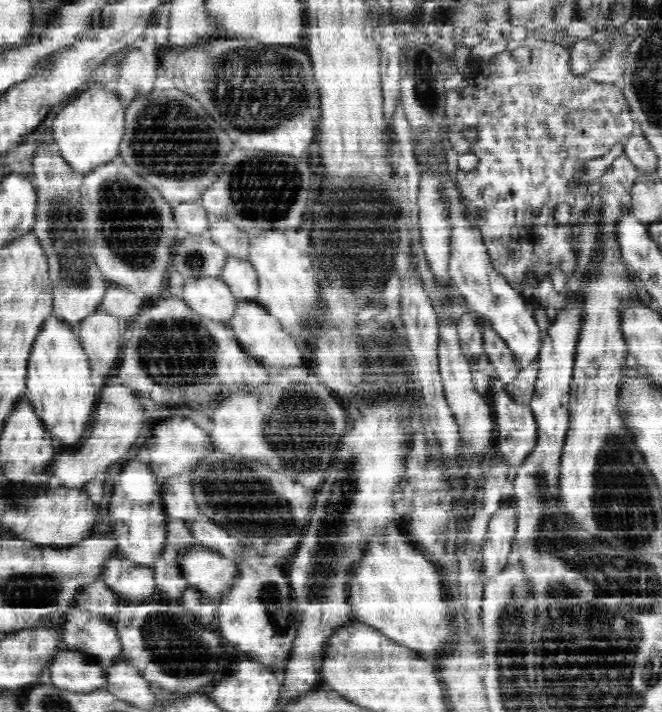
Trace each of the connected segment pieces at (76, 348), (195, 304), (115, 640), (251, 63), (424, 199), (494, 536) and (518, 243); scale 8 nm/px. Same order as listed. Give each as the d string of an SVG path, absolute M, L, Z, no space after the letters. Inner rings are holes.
M54 315L45 322L45 326L42 327L36 342L33 344L27 370L25 398L28 398L30 406L34 408L35 414L44 424L46 432L52 434L56 440L60 440L60 444L64 444L66 450L74 450L82 444L82 440L86 438L86 432L92 424L92 416L94 416L96 402L98 402L96 400L98 390L90 382L90 362L79 337L75 335L70 326Z
M190 279L185 286L180 295L198 314L224 324L234 318L240 300L224 279Z
M74 610L64 624L65 650L82 652L104 668L114 666L124 653L118 628L110 622Z
M252 38L220 40L210 48L204 44L186 52L170 52L164 60L164 74L174 80L176 88L198 98L240 148L274 150L280 142L280 146L286 144L282 154L302 156L316 138L319 88L310 56L298 48L266 46ZM212 88L216 88L216 100Z
M421 176L418 197L422 246L432 272L440 282L448 280L450 257L450 225L446 219L446 207L440 201L437 182L429 176Z
M504 498L500 508L490 518L486 540L484 546L481 546L488 580L496 576L502 566L506 566L506 558L512 552L512 544L516 538L516 526L516 506L512 500Z
M531 34L521 41L506 39L506 50L488 60L468 56L464 74L466 86L462 90L446 90L445 115L450 129L448 143L454 151L458 155L474 153L479 160L468 172L459 169L456 179L467 204L478 212L477 224L484 235L484 244L488 246L494 268L526 298L525 294L535 289L542 279L550 278L552 270L562 270L567 276L577 270L579 262L582 262L579 260L582 256L579 246L582 227L588 221L596 220L599 214L595 196L597 184L580 184L588 174L586 164L609 154L617 143L628 140L637 121L623 89L572 70L570 49L554 41L537 40ZM523 45L531 49L531 61L525 70L520 71L509 51ZM463 127L474 127L478 131L479 139L475 146L470 146L461 134ZM560 204L570 206L567 224L559 224L554 216Z

